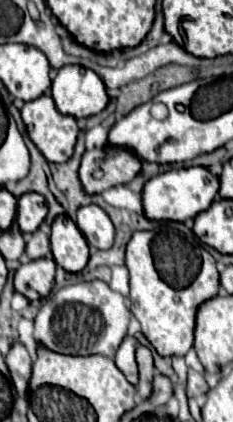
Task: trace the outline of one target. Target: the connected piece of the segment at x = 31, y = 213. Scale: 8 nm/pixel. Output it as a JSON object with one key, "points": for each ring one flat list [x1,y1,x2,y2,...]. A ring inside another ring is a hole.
{"points":[[27,192,19,198,17,224,23,234,31,234,33,230,37,230,45,220,45,216,47,216,47,204,43,196,35,192]]}

